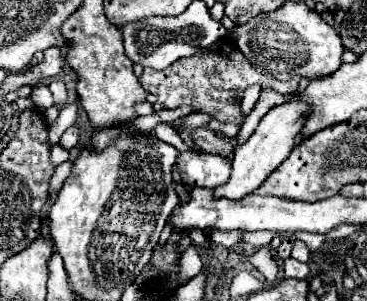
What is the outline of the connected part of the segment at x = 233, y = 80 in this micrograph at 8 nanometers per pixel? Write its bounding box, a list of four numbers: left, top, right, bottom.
[139,39,302,123]

